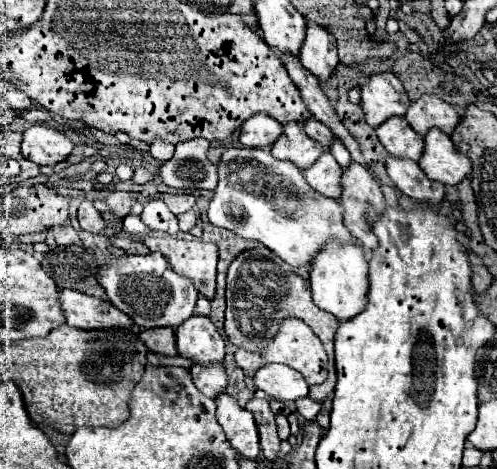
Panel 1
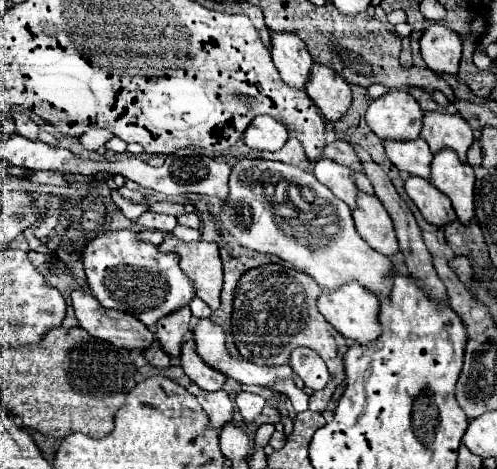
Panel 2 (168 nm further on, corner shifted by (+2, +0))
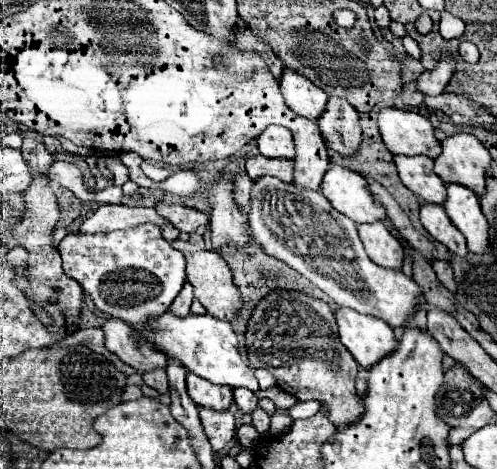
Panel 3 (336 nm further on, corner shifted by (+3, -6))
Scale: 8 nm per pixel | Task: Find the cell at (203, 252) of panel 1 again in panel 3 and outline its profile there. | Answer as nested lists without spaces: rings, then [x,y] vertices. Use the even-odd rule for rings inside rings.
[[[174,240],[172,246],[186,256],[186,276],[194,288],[194,298],[206,308],[210,316],[222,318],[222,320],[234,320],[236,312],[240,310],[240,296],[232,282],[232,272],[224,262],[224,258],[216,250],[206,250],[182,240]]]

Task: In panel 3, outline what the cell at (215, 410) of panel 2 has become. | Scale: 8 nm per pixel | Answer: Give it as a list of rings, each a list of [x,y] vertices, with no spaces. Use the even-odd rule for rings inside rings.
[[[198,408],[200,412],[200,422],[202,422],[202,428],[204,428],[204,434],[206,438],[210,440],[212,444],[212,450],[214,452],[222,452],[228,448],[230,440],[234,438],[236,434],[236,424],[234,424],[234,416],[230,410],[206,410],[206,408]]]

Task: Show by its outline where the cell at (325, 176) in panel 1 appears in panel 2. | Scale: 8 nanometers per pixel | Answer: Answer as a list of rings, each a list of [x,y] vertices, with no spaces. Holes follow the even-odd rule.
[[[319,160],[315,162],[315,170],[313,170],[315,178],[325,184],[337,198],[345,200],[349,204],[351,210],[357,208],[357,186],[355,186],[355,180],[351,176],[351,170],[347,166],[341,166],[341,164],[335,164],[333,160]]]

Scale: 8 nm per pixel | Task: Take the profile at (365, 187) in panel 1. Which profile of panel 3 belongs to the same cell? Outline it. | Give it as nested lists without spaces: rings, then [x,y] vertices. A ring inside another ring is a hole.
[[[372,222],[372,224],[360,224],[358,226],[360,240],[366,248],[368,258],[384,268],[398,270],[404,260],[404,250],[400,242],[388,232],[384,222]]]

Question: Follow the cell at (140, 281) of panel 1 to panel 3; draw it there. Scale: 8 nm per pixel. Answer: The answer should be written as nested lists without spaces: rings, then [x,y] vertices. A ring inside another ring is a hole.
[[[142,224],[108,234],[68,234],[58,244],[64,272],[80,282],[96,308],[132,326],[160,318],[186,282],[186,258],[160,234],[158,226]]]

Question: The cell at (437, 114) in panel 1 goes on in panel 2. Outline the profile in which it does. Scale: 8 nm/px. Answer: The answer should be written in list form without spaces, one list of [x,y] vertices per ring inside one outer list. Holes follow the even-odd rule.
[[[443,112],[425,114],[421,138],[427,140],[433,154],[451,148],[463,162],[467,162],[467,150],[475,140],[473,130],[461,116]]]

